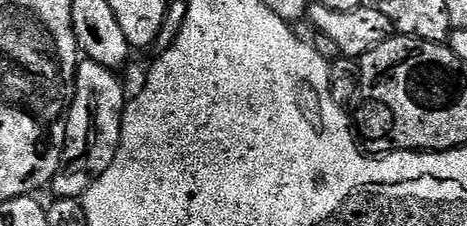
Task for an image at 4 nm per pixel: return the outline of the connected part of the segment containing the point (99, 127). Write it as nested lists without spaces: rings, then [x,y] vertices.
[[[87,58],[78,65],[74,96],[66,116],[66,146],[52,183],[58,198],[81,199],[86,189],[110,167],[112,160],[116,160],[126,103],[126,95],[116,77],[115,71]]]

